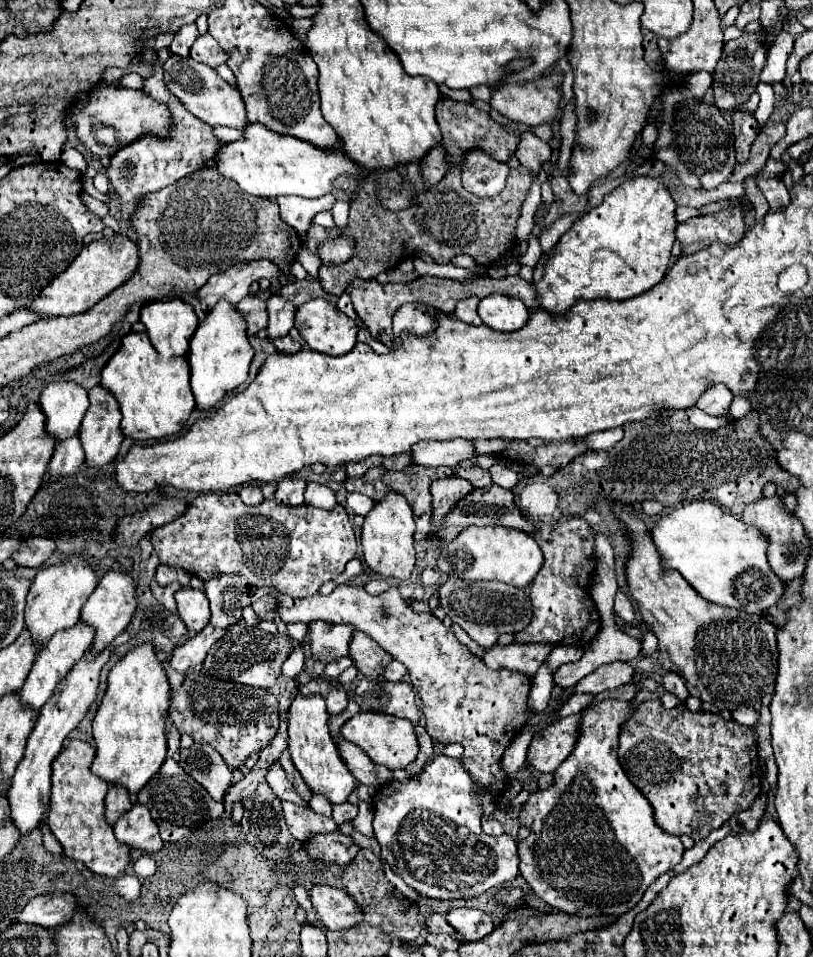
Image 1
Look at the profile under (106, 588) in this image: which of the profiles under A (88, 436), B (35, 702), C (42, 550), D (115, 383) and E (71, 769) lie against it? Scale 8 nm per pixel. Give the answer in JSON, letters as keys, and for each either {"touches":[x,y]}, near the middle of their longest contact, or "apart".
{"A":"apart","B":{"touches":[91,628]},"C":"apart","D":"apart","E":"apart"}

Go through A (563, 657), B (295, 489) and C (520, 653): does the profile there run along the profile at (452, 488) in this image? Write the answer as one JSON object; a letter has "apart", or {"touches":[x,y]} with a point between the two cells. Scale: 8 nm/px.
{"A":"apart","B":"apart","C":"apart"}

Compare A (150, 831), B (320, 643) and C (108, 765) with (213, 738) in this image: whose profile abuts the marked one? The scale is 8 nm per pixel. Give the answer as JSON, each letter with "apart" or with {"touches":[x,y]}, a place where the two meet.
{"A":"apart","B":"apart","C":{"touches":[166,714]}}

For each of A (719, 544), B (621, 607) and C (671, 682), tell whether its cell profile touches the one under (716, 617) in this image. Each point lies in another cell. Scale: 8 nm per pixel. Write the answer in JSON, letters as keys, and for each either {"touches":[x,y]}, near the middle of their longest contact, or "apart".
{"A":{"touches":[692,585]},"B":{"touches":[630,596]},"C":{"touches":[681,676]}}

